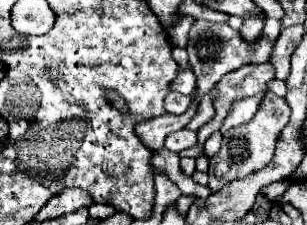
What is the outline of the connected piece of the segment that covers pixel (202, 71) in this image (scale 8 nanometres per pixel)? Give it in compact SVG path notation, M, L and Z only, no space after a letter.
M274 18L266 20L266 26L262 28L260 36L256 38L254 44L248 44L242 34L234 28L230 28L228 24L214 24L214 22L206 22L206 20L196 20L188 32L188 56L190 56L190 66L192 72L196 76L196 92L194 98L200 102L204 94L208 94L216 80L220 80L220 76L224 76L230 70L236 70L244 64L262 64L268 60L270 52L272 52L272 44L276 42L276 36L280 34L280 22Z

